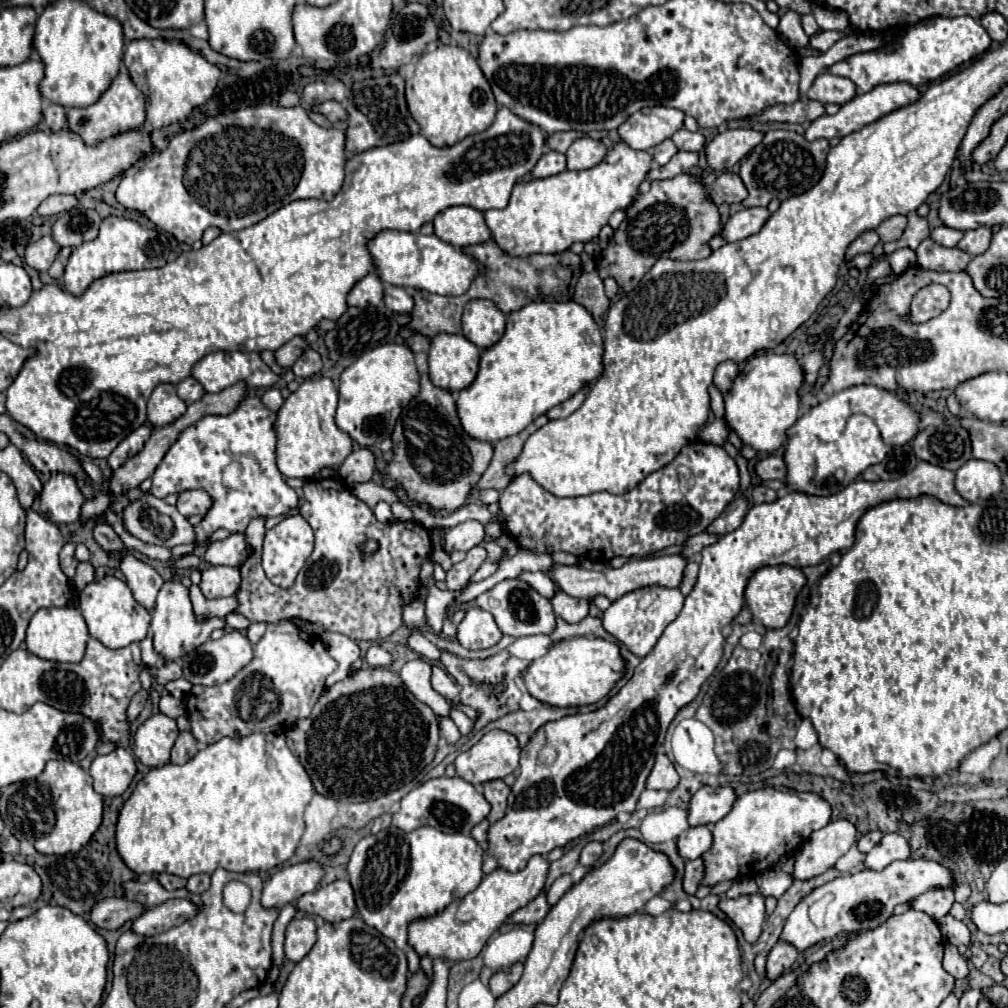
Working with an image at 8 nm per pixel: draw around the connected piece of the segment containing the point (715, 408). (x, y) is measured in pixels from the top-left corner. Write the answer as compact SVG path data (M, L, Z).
M711 384L708 390L711 398L711 403L710 403L711 411L714 413L716 418L721 419L725 414L723 395L714 386L714 384Z

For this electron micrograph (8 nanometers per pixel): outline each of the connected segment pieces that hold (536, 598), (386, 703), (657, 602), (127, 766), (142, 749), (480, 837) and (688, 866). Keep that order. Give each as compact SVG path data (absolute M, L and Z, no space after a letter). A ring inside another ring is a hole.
M514 578L514 580L504 580L496 584L492 590L484 592L474 600L474 604L480 610L486 610L494 616L498 628L502 634L522 638L522 636L532 636L532 634L550 634L556 626L556 616L552 614L552 604L548 598L540 596L534 588L530 588L526 582Z
M368 666L330 686L322 694L320 702L316 702L312 714L288 730L286 736L294 740L296 756L308 772L318 794L344 802L368 802L406 786L428 764L432 764L440 740L440 730L432 708L420 702L396 672Z
M648 586L626 594L624 598L612 602L612 606L604 612L604 628L618 638L624 646L628 646L636 656L644 658L652 652L658 638L666 630L670 622L674 622L682 610L684 594L678 588L664 588L664 586Z
M118 746L106 756L96 756L90 766L94 790L102 796L120 796L136 774L136 760L130 750Z
M158 712L150 716L134 734L134 756L150 768L164 766L170 762L170 750L176 738L176 720Z
M482 820L482 822L472 830L472 838L474 838L478 844L486 844L486 840L488 840L488 828L490 828L490 822L488 822L488 820Z
M702 858L688 860L688 862L684 864L684 880L682 880L684 892L686 892L686 894L696 894L702 876L704 876L704 862L702 862Z

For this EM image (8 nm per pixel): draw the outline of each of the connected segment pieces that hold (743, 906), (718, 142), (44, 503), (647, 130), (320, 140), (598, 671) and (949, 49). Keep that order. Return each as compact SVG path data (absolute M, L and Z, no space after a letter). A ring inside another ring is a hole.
M748 894L740 898L720 898L720 910L742 930L746 942L756 942L766 918L764 898L760 894Z
M736 128L726 130L718 134L708 146L706 146L706 158L708 164L716 170L732 168L742 158L746 158L760 142L764 134L750 130L750 128Z
M56 472L44 484L40 494L40 510L54 524L70 524L80 516L84 494L72 474Z
M642 108L620 124L620 138L634 150L650 150L684 128L686 114L678 108Z
M276 106L268 114L258 112L258 118L230 112L174 136L168 148L152 154L140 170L124 174L116 200L142 212L178 242L194 244L208 226L234 232L300 198L332 200L344 184L346 162L346 132L318 126L302 106Z
M572 638L572 640L562 640L552 644L546 656L534 660L526 670L524 682L528 692L538 700L548 702L550 706L556 708L568 708L568 706L590 706L600 702L604 696L608 696L608 692L616 686L616 682L624 678L624 674L626 674L626 660L622 658L618 644L602 638Z
M960 16L960 18L924 18L924 22L918 22L910 26L910 30L904 32L904 40L896 44L894 50L886 52L874 50L874 52L860 52L854 54L842 62L836 62L830 74L850 78L858 92L870 92L874 86L890 84L890 82L908 82L916 88L956 70L960 64L970 62L972 58L984 54L990 48L990 36L982 28L982 24L974 18Z

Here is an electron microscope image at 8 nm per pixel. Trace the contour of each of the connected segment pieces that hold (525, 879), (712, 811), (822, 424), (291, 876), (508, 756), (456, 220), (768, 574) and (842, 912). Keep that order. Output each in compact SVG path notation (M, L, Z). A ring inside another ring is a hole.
M532 856L526 868L518 872L508 872L504 868L496 868L494 872L486 874L480 886L468 892L464 898L454 900L442 912L426 918L412 920L408 924L408 944L416 950L416 954L430 956L432 960L446 960L446 962L460 962L472 960L480 954L486 940L506 922L506 918L516 912L518 908L532 902L542 890L548 874L548 862L544 856Z
M702 786L688 804L688 824L690 826L716 824L732 810L734 800L736 800L736 794L730 786L724 786L718 790L710 786Z
M852 386L846 388L828 400L812 406L796 424L788 430L788 446L784 460L788 462L788 478L786 484L792 490L814 494L814 496L828 496L840 492L852 480L856 480L868 466L880 464L886 454L890 454L896 446L908 444L920 432L920 412L914 410L908 402L904 402L896 392L878 388L878 386ZM838 470L844 470L844 476L834 476Z
M316 862L294 864L278 870L270 880L264 882L262 906L264 908L284 908L296 902L300 896L314 892L324 870Z
M492 730L468 752L462 752L456 760L456 774L466 782L480 786L518 770L520 748L518 740L502 730Z
M450 206L440 212L434 218L434 234L456 248L484 244L492 238L484 214L472 206Z
M766 566L754 572L746 586L746 604L752 610L754 618L762 622L766 628L784 628L792 618L792 610L800 590L806 586L806 576L800 568L794 566Z
M896 860L880 872L862 870L852 876L840 876L832 882L814 888L788 916L782 940L794 944L800 952L814 946L816 942L830 940L848 932L856 932L862 928L876 928L884 924L892 910L908 900L914 900L918 894L924 894L936 886L950 886L954 884L952 874L944 870L938 862L920 862L920 860Z

